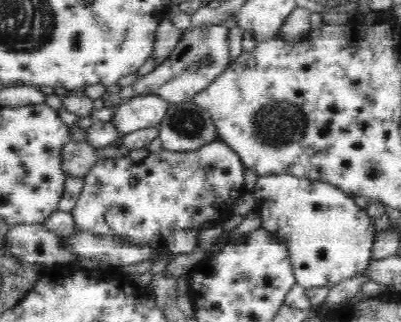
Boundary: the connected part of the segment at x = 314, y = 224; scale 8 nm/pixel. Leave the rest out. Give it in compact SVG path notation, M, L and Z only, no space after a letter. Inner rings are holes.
M287 175L259 178L252 194L255 198L255 211L262 221L260 227L275 240L285 244L296 284L304 290L327 288L330 291L347 279L363 275L371 267L375 260L372 253L379 231L375 227L375 218L367 215L365 207L359 208L354 195L323 182Z

